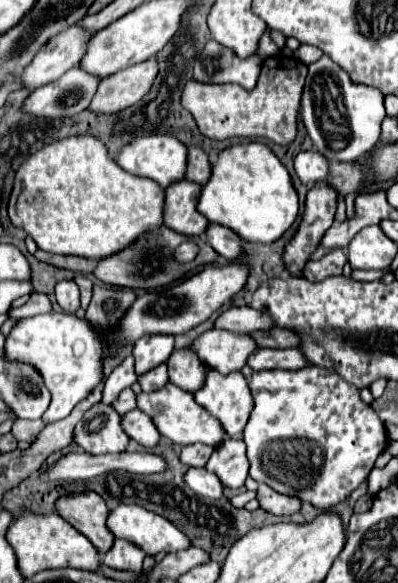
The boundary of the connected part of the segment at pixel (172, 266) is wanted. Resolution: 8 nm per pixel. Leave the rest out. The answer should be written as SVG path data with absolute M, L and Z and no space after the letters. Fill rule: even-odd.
M159 225L159 227L149 227L143 235L139 235L139 239L135 239L135 243L127 245L125 249L121 249L119 253L113 253L109 257L99 259L97 269L93 271L93 275L107 283L107 285L115 285L115 287L127 287L127 289L155 289L155 287L165 287L171 285L173 281L185 277L189 273L189 269L195 269L199 265L207 265L207 263L215 263L217 253L215 249L203 241L203 237L187 237L181 235L173 229L169 229L167 225ZM183 241L195 241L199 247L197 257L191 263L177 263L173 257L173 251L183 243Z

